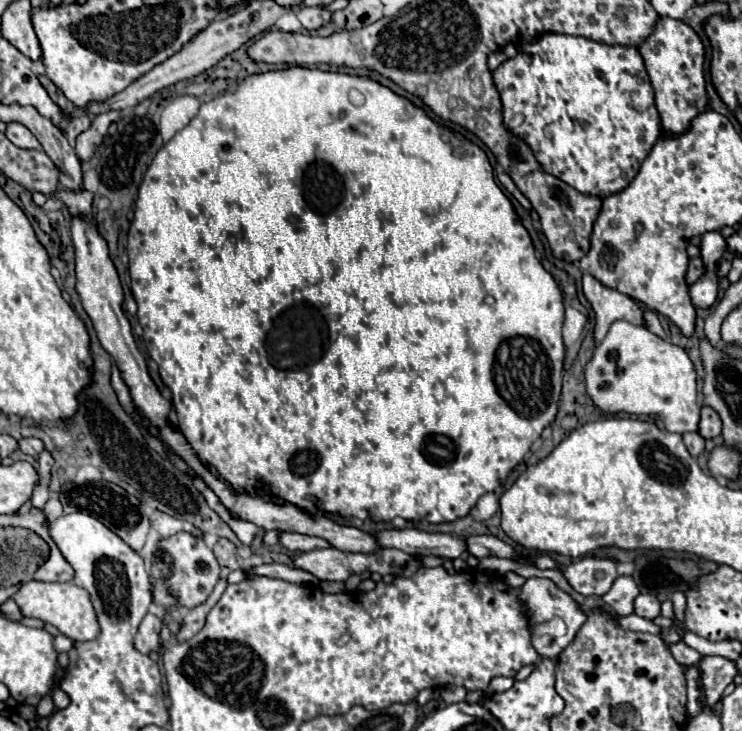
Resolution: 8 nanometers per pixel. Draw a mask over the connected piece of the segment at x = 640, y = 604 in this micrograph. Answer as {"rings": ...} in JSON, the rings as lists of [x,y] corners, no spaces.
{"rings":[[[638,595],[634,601],[636,615],[644,619],[656,619],[660,615],[660,601],[654,595]]]}

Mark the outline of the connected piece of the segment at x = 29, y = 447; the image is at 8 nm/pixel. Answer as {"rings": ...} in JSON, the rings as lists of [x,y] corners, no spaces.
{"rings":[[[20,439],[20,441],[18,441],[18,449],[20,449],[22,453],[26,453],[26,455],[36,457],[36,455],[42,453],[44,445],[42,445],[40,439]]]}

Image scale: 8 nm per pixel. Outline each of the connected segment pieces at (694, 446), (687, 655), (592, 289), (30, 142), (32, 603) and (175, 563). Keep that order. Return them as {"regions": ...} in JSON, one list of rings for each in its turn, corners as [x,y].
{"regions":[[[[684,433],[682,437],[684,437],[684,445],[692,457],[698,457],[704,453],[704,439],[700,437],[700,433]]],[[[680,641],[678,645],[670,645],[670,651],[672,651],[674,659],[676,659],[678,663],[682,663],[684,667],[688,667],[688,665],[696,665],[696,663],[702,659],[702,655],[700,655],[698,651],[686,647],[682,641]]],[[[582,273],[582,291],[588,303],[592,305],[596,313],[596,327],[594,327],[594,343],[600,343],[604,335],[608,333],[608,327],[616,319],[624,319],[630,323],[636,323],[640,327],[646,327],[644,323],[644,311],[638,307],[634,299],[628,295],[604,287],[600,281],[596,281],[592,275]]],[[[10,123],[6,129],[6,137],[20,149],[40,149],[40,143],[36,137],[20,123]]],[[[28,581],[18,589],[18,593],[14,595],[14,601],[20,607],[24,617],[42,619],[44,623],[54,625],[62,635],[70,637],[72,641],[90,641],[98,635],[96,613],[94,613],[90,599],[88,599],[88,593],[74,583]]],[[[180,531],[176,535],[162,537],[156,543],[154,553],[152,553],[154,561],[162,561],[164,555],[170,555],[170,559],[172,559],[172,567],[166,577],[166,589],[176,599],[176,603],[180,607],[196,607],[196,605],[204,603],[220,579],[220,567],[218,567],[218,561],[214,557],[212,549],[202,541],[202,537]]]]}

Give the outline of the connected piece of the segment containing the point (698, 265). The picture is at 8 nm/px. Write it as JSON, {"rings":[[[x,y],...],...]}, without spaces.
{"rings":[[[692,257],[690,259],[690,263],[688,263],[688,273],[686,273],[686,283],[688,285],[692,285],[692,283],[696,283],[702,275],[706,273],[706,267],[704,267],[704,263],[702,263],[702,259],[700,257]]]}

